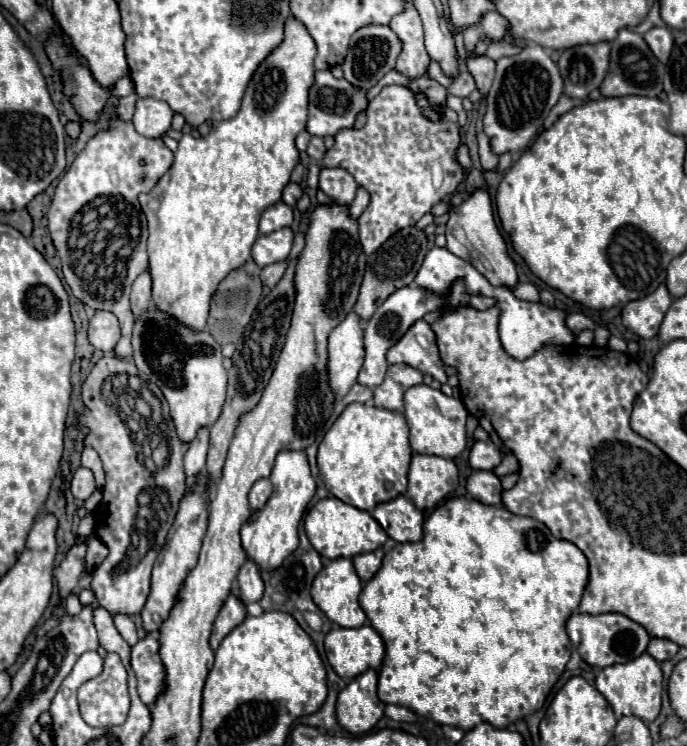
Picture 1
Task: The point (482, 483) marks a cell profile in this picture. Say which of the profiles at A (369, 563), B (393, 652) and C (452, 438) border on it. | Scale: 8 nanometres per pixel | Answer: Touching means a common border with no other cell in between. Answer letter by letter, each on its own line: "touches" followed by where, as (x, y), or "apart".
A: apart
B: touches (483, 502)
C: apart

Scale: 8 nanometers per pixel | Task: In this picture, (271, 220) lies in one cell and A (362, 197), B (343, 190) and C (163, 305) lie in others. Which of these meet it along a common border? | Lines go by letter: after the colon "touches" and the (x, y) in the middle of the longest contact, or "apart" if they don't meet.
A: apart
B: apart
C: touches (263, 212)

